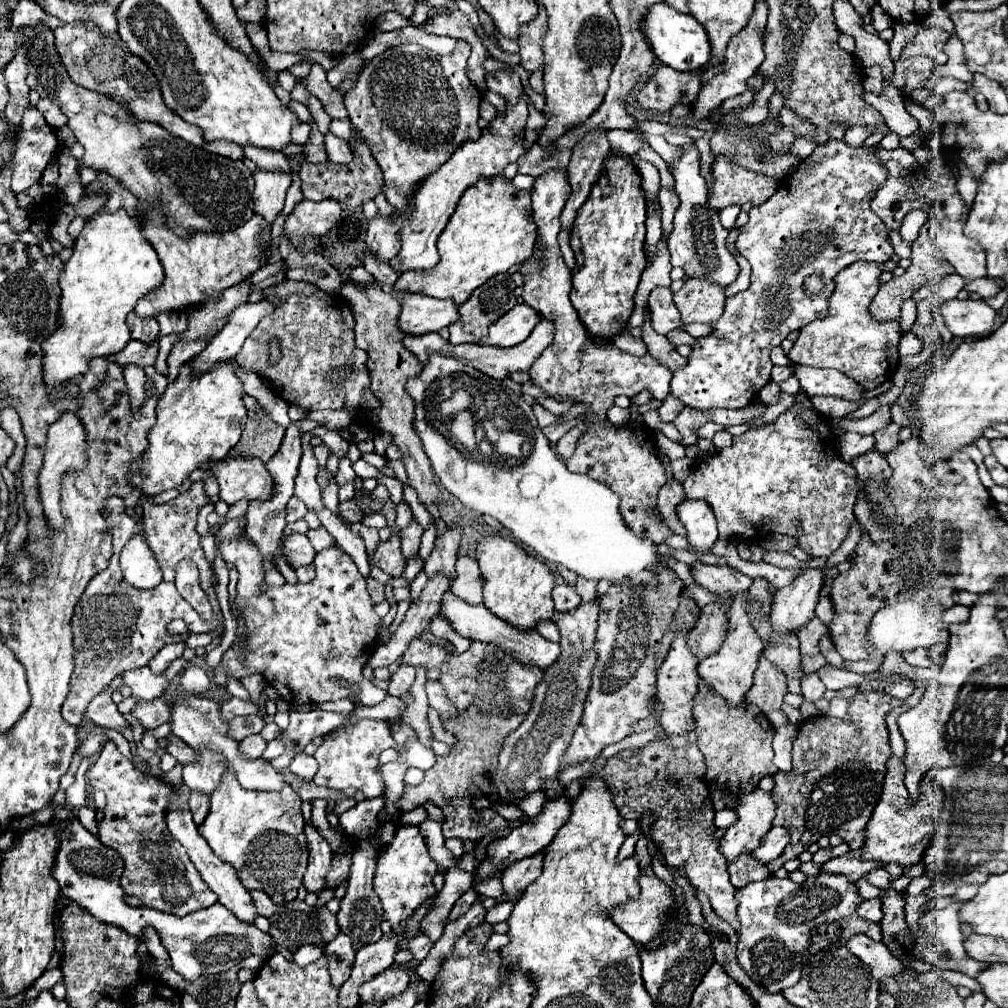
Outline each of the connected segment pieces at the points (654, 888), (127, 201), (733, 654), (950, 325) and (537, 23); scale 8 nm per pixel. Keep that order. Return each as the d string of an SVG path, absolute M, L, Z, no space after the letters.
M651 867L639 877L639 886L639 897L611 907L609 917L637 945L645 945L657 935L657 927L661 927L661 911L669 907L669 889Z
M99 171L95 181L85 187L87 195L105 195L107 201L101 207L101 211L119 211L125 209L129 215L135 215L141 221L141 233L143 237L153 245L153 249L159 255L159 261L165 269L165 279L151 293L141 297L137 301L137 315L139 317L155 317L159 311L177 311L189 305L199 305L209 299L217 299L221 291L241 283L247 275L255 273L261 267L261 259L267 255L267 241L263 237L263 223L265 219L261 215L253 215L245 225L223 231L223 233L211 233L211 231L191 231L185 237L179 237L173 229L169 229L167 215L161 213L161 205L147 203L139 197L135 197L129 189L121 187L115 177L111 177L105 171Z
M739 597L739 599L733 599L731 603L731 609L729 609L729 627L727 627L727 635L725 635L725 641L721 645L721 649L709 657L705 657L697 671L701 675L701 679L705 681L705 685L717 693L719 697L725 699L725 703L729 707L737 707L743 699L745 699L745 693L749 691L751 683L753 683L753 673L757 669L757 659L759 659L759 653L763 651L765 643L761 643L759 635L755 633L749 617L747 617L747 611L745 611L745 599L747 597Z
M951 299L945 303L943 317L947 329L961 339L975 339L985 337L993 329L995 309L989 307L985 301L959 301Z
M539 5L537 17L531 19L529 23L525 23L517 37L521 67L527 73L545 69L545 55L541 49L541 41L545 35L547 35L547 15L545 15L545 9Z

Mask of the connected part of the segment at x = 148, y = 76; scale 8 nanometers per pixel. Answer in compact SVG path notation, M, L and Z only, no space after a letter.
M71 23L71 25L63 25L63 27L55 29L55 47L59 51L59 57L61 57L67 73L81 87L97 91L97 93L105 93L105 95L125 97L129 101L129 113L135 119L153 121L153 123L165 127L169 133L185 139L187 143L205 147L205 151L211 151L211 153L217 153L217 155L223 155L229 159L243 159L243 151L237 143L229 143L223 139L207 143L207 141L203 141L201 129L197 129L195 125L177 117L163 103L155 75L149 71L149 67L145 67L145 63L141 59L131 55L131 51L127 49L127 43L117 33L103 33L93 23Z

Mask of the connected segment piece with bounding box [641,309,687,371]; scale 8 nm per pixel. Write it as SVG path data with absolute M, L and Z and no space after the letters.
M645 309L645 321L641 325L641 339L645 341L649 353L657 355L657 359L661 359L661 363L665 363L671 371L679 369L687 363L687 359L675 351L675 345L665 335L659 335L653 331L653 327L649 325L649 311L647 309Z

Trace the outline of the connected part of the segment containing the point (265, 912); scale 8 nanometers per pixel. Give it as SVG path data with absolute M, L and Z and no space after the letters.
M253 891L251 893L251 897L253 897L253 901L255 901L255 905L257 905L257 911L259 911L259 915L263 915L263 917L271 917L271 915L275 915L277 911L279 911L279 905L277 903L273 903L271 901L271 897L269 895L265 895L263 891Z

